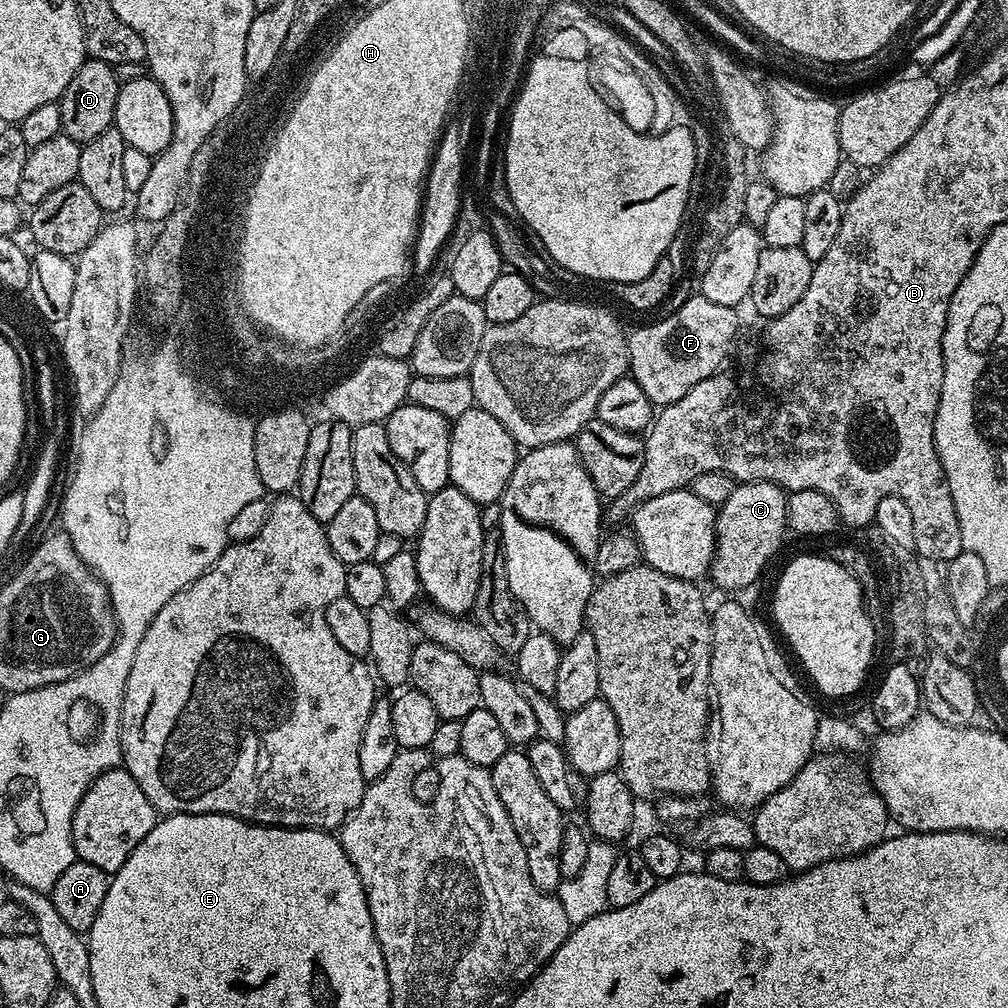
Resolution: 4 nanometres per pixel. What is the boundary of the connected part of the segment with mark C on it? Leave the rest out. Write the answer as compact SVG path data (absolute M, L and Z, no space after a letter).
M747 482L737 483L736 489L730 494L730 498L726 498L724 504L719 505L716 514L716 557L712 559L712 567L710 569L710 580L713 580L720 588L748 588L760 576L760 571L767 566L772 560L772 555L780 548L780 543L784 540L784 532L789 531L788 515L786 514L786 506L788 505L788 497L785 489L779 488L777 484L770 482L754 482L749 484Z

